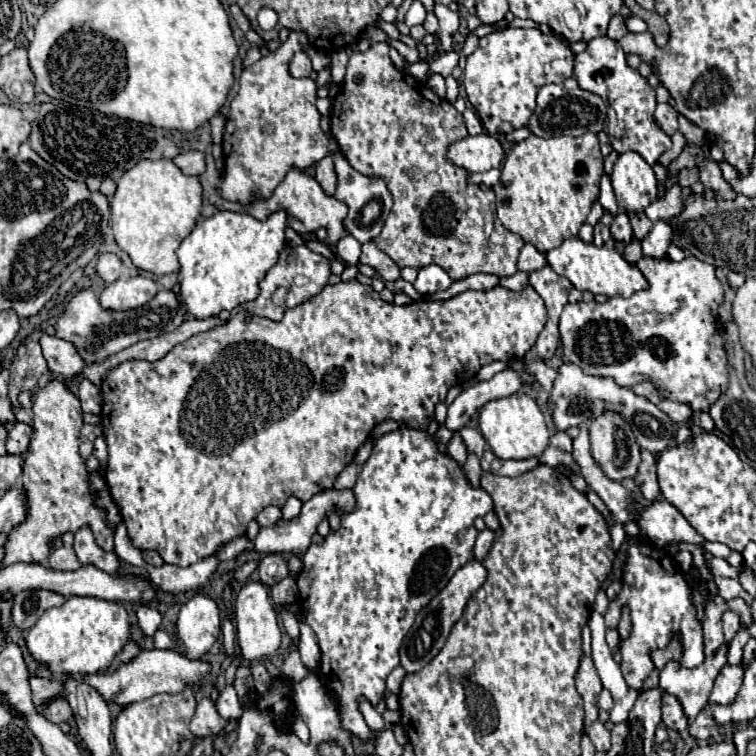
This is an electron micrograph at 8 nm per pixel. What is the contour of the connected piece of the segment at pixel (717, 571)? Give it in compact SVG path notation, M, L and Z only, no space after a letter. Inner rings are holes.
M710 557L710 559L706 561L706 567L710 569L712 575L732 577L732 579L738 579L740 569L742 569L742 567L730 567L730 565L728 565L724 559L720 559L720 557Z

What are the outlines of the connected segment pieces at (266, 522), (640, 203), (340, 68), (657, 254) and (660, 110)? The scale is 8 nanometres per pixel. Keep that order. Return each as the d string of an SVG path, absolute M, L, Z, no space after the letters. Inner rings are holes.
M266 507L266 509L262 509L262 513L258 515L256 521L258 521L262 527L270 527L270 525L274 525L278 519L282 519L280 509L278 509L278 507Z
M636 151L618 155L612 171L612 187L620 209L626 213L640 213L658 197L654 169Z
M340 49L340 51L332 53L332 57L330 57L330 67L332 67L332 83L338 83L338 85L340 85L340 83L344 81L346 59L348 59L346 49Z
M658 221L652 231L648 233L648 237L642 239L642 251L646 257L654 257L654 259L662 259L668 251L670 245L670 237L672 237L672 229L666 221Z
M658 103L654 111L654 119L666 135L674 135L674 131L678 131L678 113L668 103Z

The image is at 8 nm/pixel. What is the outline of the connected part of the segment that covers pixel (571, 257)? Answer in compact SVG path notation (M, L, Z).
M578 237L566 239L560 247L546 253L548 265L562 277L570 279L570 283L580 291L590 291L594 295L602 293L608 297L630 297L636 291L648 289L646 277L634 263L628 263L618 251L608 247L596 247L590 243L580 241Z

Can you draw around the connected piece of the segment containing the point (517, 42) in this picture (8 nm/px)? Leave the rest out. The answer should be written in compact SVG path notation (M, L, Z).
M508 27L480 39L478 49L466 59L462 83L484 129L490 135L508 135L528 123L540 85L562 83L572 75L572 67L574 53L558 37L548 37L540 29Z

